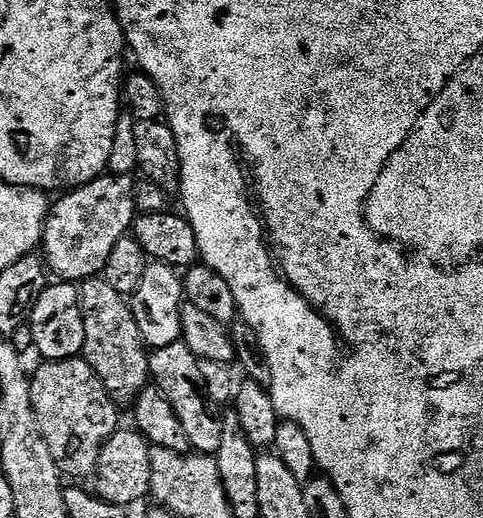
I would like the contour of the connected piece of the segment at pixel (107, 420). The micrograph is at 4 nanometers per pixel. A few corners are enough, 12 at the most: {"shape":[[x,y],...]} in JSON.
{"shape":[[81,357],[31,373],[31,407],[66,478],[92,478],[118,402]]}

